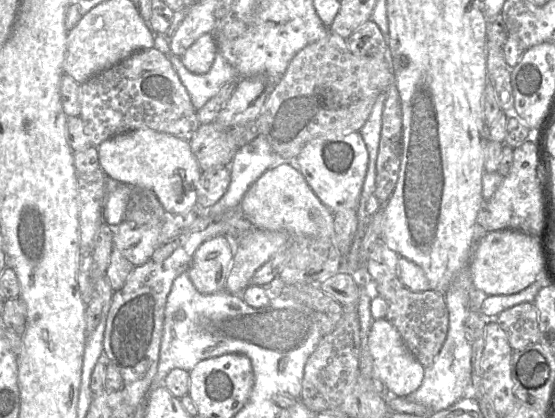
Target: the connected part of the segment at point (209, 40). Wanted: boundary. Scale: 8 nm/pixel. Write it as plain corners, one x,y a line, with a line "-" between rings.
206,33
200,36
180,59
191,73
204,74
211,68
216,52
217,46
213,35

